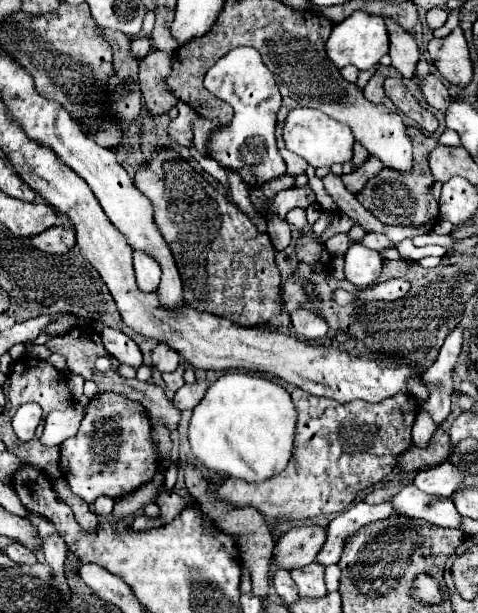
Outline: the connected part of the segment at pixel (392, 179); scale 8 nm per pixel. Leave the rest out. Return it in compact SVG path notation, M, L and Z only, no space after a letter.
M408 128L408 134L412 136L412 142L416 144L414 160L422 160L422 164L416 164L410 174L400 174L390 168L384 168L384 170L380 170L378 176L368 180L368 184L362 192L356 194L356 198L368 212L372 212L380 222L392 224L392 226L424 226L430 222L430 210L438 210L438 204L432 196L434 178L428 168L428 154L432 148L436 148L438 142L434 138L422 134L416 128Z

